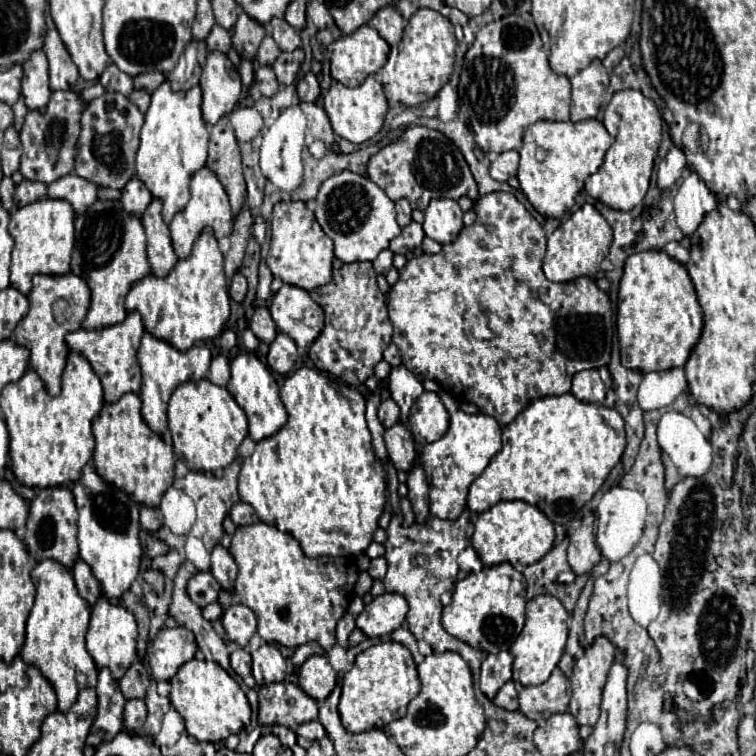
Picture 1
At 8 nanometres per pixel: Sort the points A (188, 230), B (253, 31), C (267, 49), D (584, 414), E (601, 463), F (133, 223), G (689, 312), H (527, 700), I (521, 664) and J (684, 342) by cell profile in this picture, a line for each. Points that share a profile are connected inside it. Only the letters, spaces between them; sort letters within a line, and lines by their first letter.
A
B
C
D E
F
G J
H
I

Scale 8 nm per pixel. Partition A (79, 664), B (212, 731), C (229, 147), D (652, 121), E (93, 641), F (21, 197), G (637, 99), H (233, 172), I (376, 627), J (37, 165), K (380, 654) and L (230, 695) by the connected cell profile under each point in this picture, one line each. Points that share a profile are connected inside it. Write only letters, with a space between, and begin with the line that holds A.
A
B L
C H
D G
E
F
I
J
K

